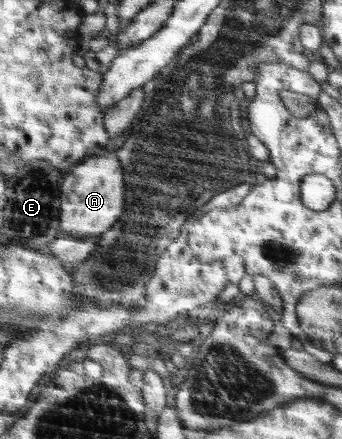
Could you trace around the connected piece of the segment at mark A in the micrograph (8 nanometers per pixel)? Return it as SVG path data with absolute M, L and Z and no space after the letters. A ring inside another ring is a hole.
M116 152L88 157L71 167L61 184L60 230L76 238L90 238L110 231L123 215L126 204L126 177Z

